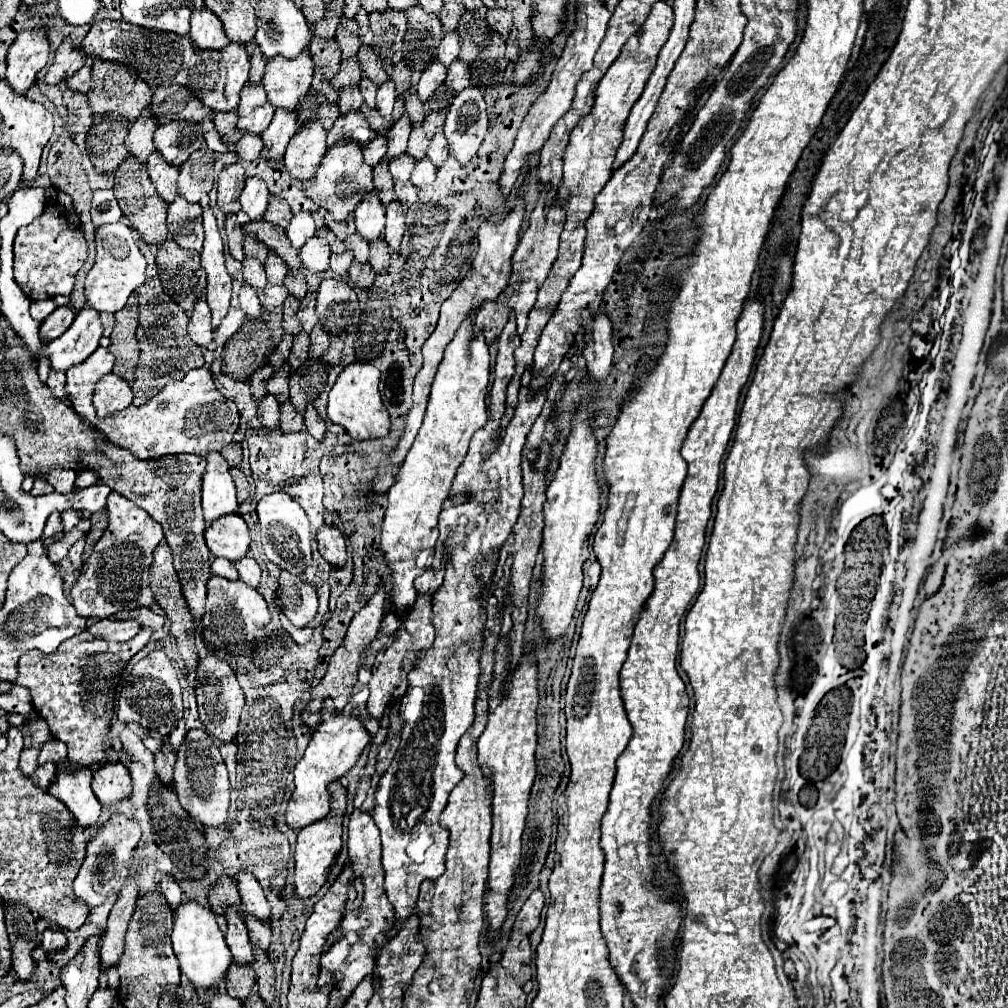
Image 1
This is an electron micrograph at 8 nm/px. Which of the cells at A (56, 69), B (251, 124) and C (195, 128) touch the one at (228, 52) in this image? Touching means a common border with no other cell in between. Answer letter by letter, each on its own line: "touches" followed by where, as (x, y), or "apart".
A: touches (84, 52)
B: touches (240, 94)
C: apart

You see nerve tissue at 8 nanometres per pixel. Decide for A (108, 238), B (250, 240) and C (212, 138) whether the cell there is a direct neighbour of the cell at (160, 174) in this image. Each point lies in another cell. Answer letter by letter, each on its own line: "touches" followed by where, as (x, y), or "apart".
A: apart
B: apart
C: apart

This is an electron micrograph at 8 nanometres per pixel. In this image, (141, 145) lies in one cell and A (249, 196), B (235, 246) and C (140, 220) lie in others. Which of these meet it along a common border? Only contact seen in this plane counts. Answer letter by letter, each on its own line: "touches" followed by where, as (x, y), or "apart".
A: apart
B: apart
C: touches (137, 158)

